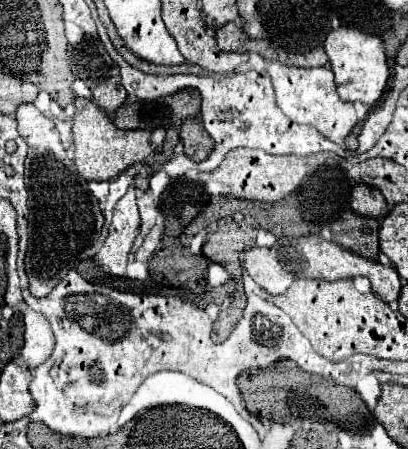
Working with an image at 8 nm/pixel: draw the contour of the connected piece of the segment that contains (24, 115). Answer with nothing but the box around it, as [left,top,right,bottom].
[16,105,104,297]

